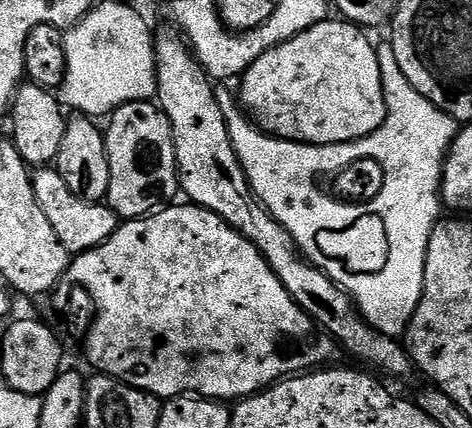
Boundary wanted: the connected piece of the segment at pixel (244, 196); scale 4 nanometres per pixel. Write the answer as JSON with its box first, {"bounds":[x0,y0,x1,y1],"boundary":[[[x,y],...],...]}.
{"bounds":[155,31,413,376],"boundary":[[[158,31],[155,36],[155,100],[171,122],[177,159],[177,182],[184,199],[199,208],[219,214],[219,218],[223,218],[234,230],[243,234],[243,238],[247,238],[247,242],[251,242],[255,250],[263,254],[293,301],[317,323],[321,331],[333,337],[340,347],[342,344],[355,359],[362,360],[363,363],[370,364],[365,365],[370,369],[378,368],[389,376],[412,373],[413,362],[404,347],[394,337],[377,332],[362,320],[349,293],[339,287],[327,273],[320,272],[314,264],[302,257],[291,234],[287,234],[285,227],[257,199],[235,154],[225,108],[213,93],[214,81],[193,55],[193,49],[189,47],[185,37],[173,32]]]}

